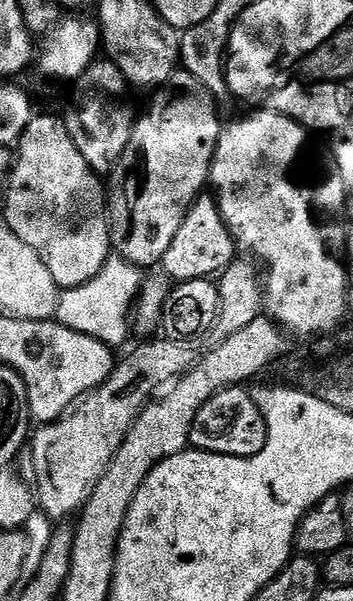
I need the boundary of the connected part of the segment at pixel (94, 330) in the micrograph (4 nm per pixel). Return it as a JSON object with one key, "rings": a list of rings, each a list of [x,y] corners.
{"rings":[[[119,257],[109,258],[108,264],[86,285],[67,288],[61,294],[55,318],[63,327],[94,337],[107,347],[119,349],[127,341],[128,331],[130,335],[130,316],[141,286],[141,268]]]}

